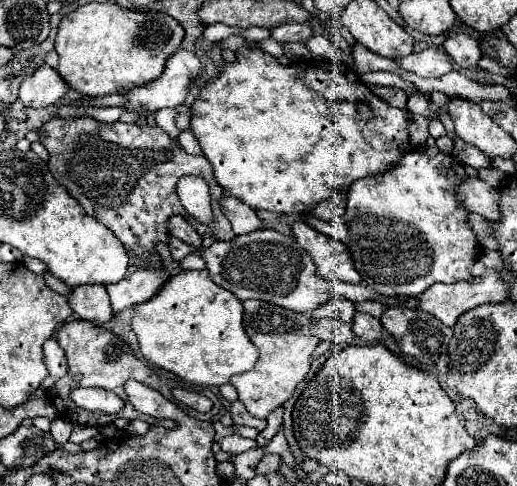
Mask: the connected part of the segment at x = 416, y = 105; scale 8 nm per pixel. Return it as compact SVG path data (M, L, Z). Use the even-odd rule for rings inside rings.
M423 94L413 95L409 97L407 103L407 109L412 112L412 114L430 115L436 118L439 114L433 111L425 111L425 108L429 107L429 98Z

